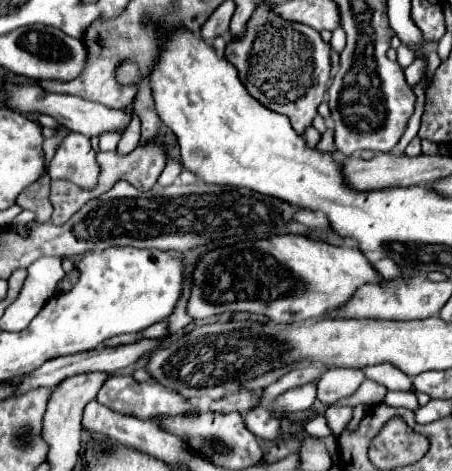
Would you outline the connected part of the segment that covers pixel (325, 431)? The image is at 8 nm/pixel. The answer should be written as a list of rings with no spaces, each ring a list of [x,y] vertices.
[[[323,414],[313,416],[313,420],[309,420],[309,424],[305,424],[305,432],[309,436],[313,436],[313,438],[325,438],[325,436],[331,436],[333,434]]]

